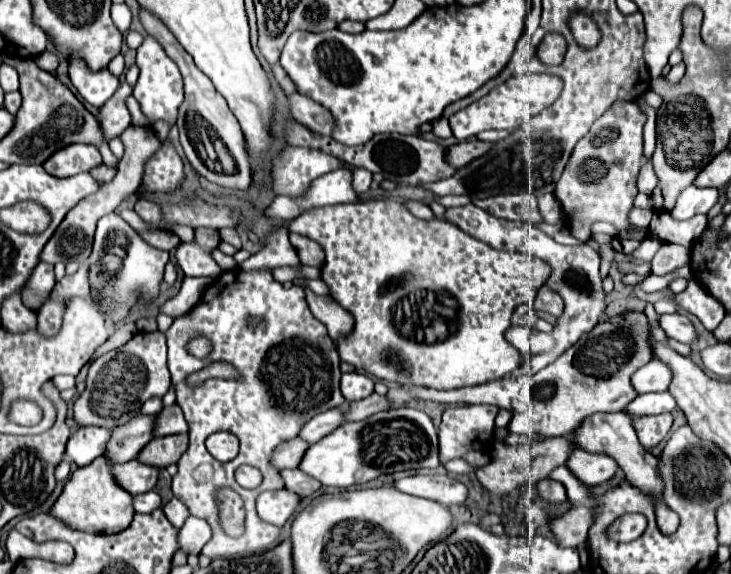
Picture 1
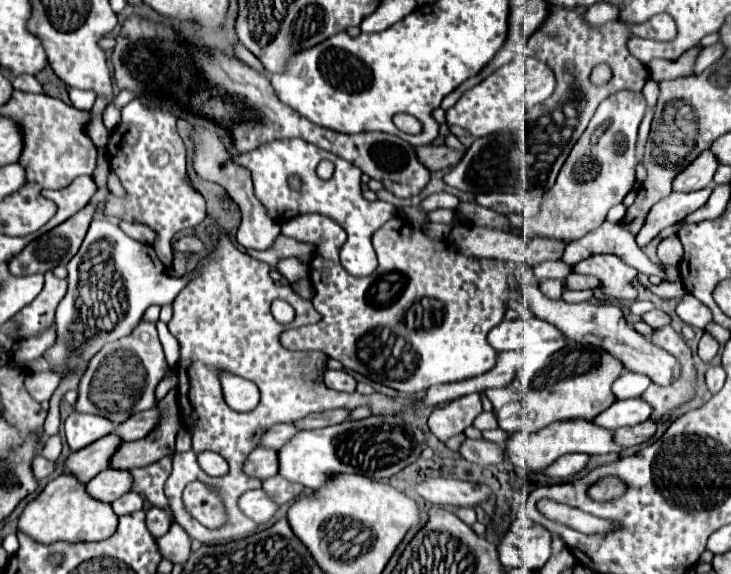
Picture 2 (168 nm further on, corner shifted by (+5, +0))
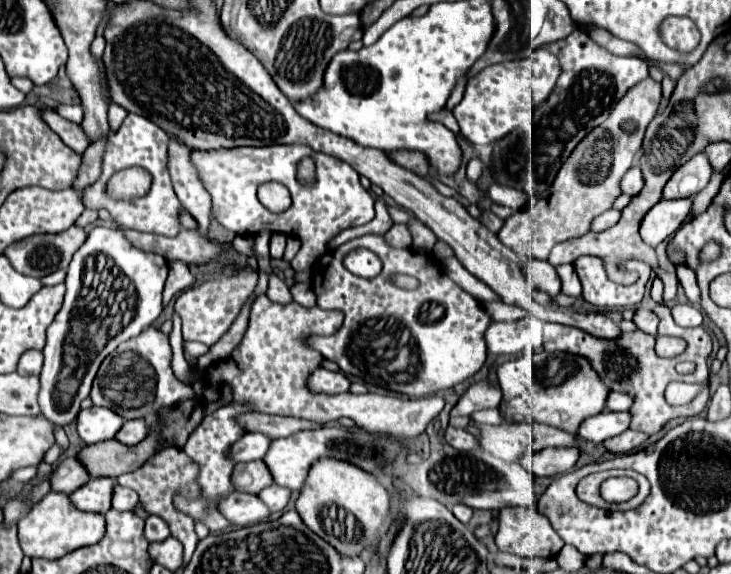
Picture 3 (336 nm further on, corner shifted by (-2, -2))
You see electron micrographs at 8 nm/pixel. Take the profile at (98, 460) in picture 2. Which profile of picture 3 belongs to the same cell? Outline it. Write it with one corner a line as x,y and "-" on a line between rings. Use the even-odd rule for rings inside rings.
64,457
50,475
50,487
56,493
70,495
90,479
88,471
76,457

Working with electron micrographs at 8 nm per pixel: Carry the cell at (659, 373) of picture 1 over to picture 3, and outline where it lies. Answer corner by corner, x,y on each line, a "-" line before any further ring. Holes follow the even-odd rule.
610,393
606,399
606,409
610,411
628,411
632,405
632,397
624,393

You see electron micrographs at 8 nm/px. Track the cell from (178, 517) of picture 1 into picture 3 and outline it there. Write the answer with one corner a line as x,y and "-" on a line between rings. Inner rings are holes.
150,515
146,519
146,525
144,525
144,537
152,543
152,541
164,541
166,537
170,535
170,529
166,525
164,519
160,519
158,515

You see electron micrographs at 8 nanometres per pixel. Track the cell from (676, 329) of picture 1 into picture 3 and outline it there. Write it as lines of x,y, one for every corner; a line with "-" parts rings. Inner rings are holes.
638,307
636,309
636,313
634,313
634,317
632,317
632,323
640,329
640,331
644,331
644,333
652,333
652,335
656,335
656,327
658,327
658,317
652,313
652,311
648,311
648,309
642,309
642,307

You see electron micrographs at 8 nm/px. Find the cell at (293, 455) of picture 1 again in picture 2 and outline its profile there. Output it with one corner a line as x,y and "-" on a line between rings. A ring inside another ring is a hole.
257,447
245,461
245,473
259,477
261,481
279,473
279,457
275,449

